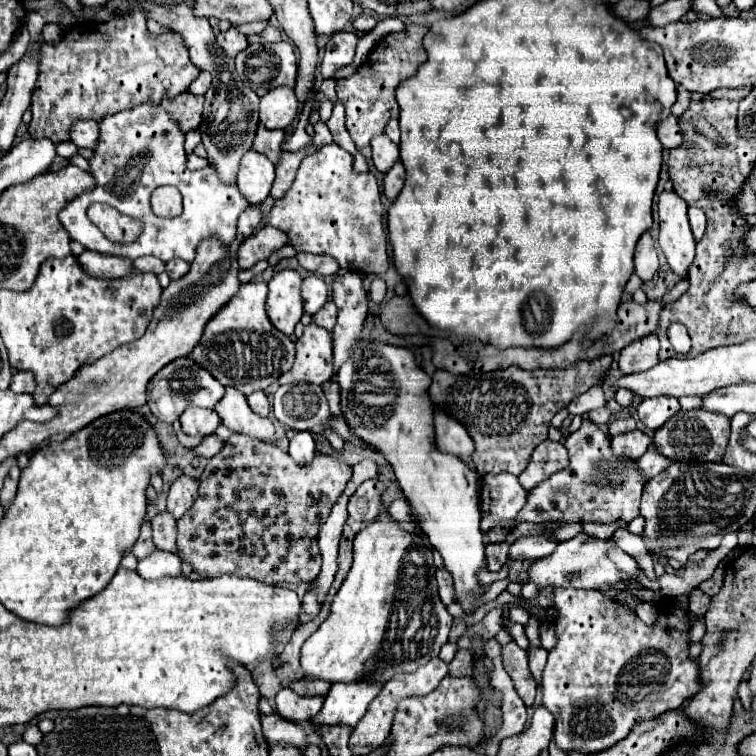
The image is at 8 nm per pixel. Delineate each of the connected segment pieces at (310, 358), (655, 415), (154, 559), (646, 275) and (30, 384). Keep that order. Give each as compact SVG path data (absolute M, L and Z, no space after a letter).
M310 323L304 327L304 335L296 341L296 361L292 369L280 377L280 385L292 381L322 385L332 377L332 361L332 333Z
M660 395L660 397L650 397L650 399L644 399L638 407L638 417L640 421L656 431L660 425L664 425L674 413L680 411L680 403L676 397L668 397L668 395Z
M156 549L150 557L138 561L138 575L144 579L158 579L166 575L180 575L182 561L174 553L166 553Z
M648 231L640 237L640 241L636 245L634 269L636 269L636 275L642 281L650 281L654 277L654 273L658 271L658 253L656 253L654 241L652 241L652 237L650 237Z
M18 371L18 373L12 377L10 389L16 391L16 393L34 393L34 389L36 389L34 375L32 375L30 371Z

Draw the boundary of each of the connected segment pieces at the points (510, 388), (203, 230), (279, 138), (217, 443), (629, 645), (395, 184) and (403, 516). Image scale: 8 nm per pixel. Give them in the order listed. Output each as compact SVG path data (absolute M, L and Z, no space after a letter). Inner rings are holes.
M604 355L590 361L578 361L570 365L570 369L524 371L520 367L508 367L486 375L452 375L448 371L436 371L430 385L430 397L438 409L446 409L468 427L476 445L472 461L480 475L520 475L528 467L532 451L548 439L552 417L568 407L574 397L598 385L602 371L608 369L610 363L612 357Z
M138 105L136 109L124 109L110 117L100 117L98 125L98 145L94 149L92 159L88 161L90 175L94 177L96 185L92 191L86 191L76 199L68 201L66 207L60 211L62 225L72 241L78 241L88 251L96 251L100 255L126 257L132 261L142 255L154 255L162 261L178 257L192 263L196 247L206 235L218 235L224 243L230 243L236 237L238 215L250 203L242 197L236 183L224 185L214 167L208 165L200 171L190 171L186 167L182 129L174 125L162 105ZM160 185L174 185L180 189L184 197L182 217L160 219L152 213L150 195L154 187ZM92 203L108 203L120 213L140 219L144 223L144 233L140 235L140 241L134 241L130 245L110 243L86 215L86 209Z
M260 123L252 149L258 151L258 153L264 153L270 161L278 163L278 157L280 157L280 153L282 153L282 149L280 149L280 143L282 143L282 141L284 141L284 131L270 131L270 129L266 129L266 127Z
M210 435L210 437L206 437L196 449L194 449L194 455L198 455L198 457L214 457L220 449L222 449L222 445L224 445L224 441L220 441L216 435Z
M554 589L554 607L558 609L558 619L556 619L556 633L558 633L558 645L548 653L548 663L544 667L544 679L542 679L542 693L544 693L544 707L556 717L556 725L554 725L554 741L560 749L564 751L580 751L584 755L588 753L598 753L604 751L612 745L616 745L618 741L622 741L630 729L640 723L640 721L648 721L658 717L664 711L672 711L682 707L690 697L694 697L694 693L698 691L698 663L696 659L690 659L688 655L688 647L690 647L690 623L688 623L688 611L676 607L676 597L662 597L662 601L658 601L658 619L654 625L646 625L642 621L630 621L630 611L626 607L622 607L618 601L606 597L600 591L594 589ZM552 671L560 671L564 677L552 679Z
M398 161L384 177L384 195L388 197L388 201L394 201L398 197L402 185L404 185L404 165Z
M406 499L394 501L392 507L388 509L388 513L390 513L390 517L392 517L394 521L414 521L414 517L410 515L410 505L408 505Z

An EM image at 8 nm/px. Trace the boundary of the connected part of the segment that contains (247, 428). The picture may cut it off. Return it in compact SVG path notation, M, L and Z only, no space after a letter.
M226 387L224 397L218 401L214 411L220 415L222 425L236 433L244 433L256 439L270 439L274 437L274 425L268 417L260 417L252 413L246 395L240 389L230 389Z

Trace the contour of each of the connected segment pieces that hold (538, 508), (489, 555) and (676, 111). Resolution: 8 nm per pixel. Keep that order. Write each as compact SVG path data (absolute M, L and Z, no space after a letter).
M588 419L582 421L582 427L572 433L564 445L570 455L570 465L530 491L522 513L518 513L518 523L612 523L618 519L628 523L638 517L640 495L648 479L638 473L634 459L614 455L610 437Z
M490 543L486 547L486 569L488 571L500 571L500 567L506 563L508 559L508 549L510 549L510 543Z
M678 87L678 99L676 99L676 103L672 105L672 115L680 117L680 115L688 109L688 105L690 105L690 91Z

